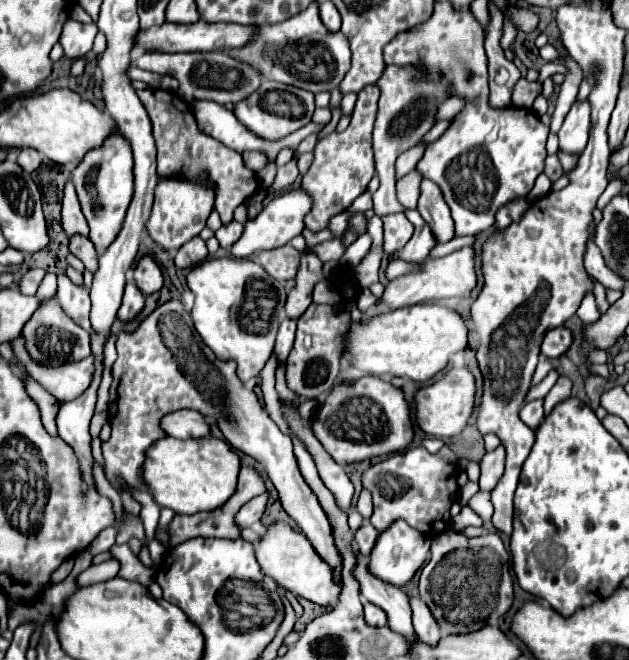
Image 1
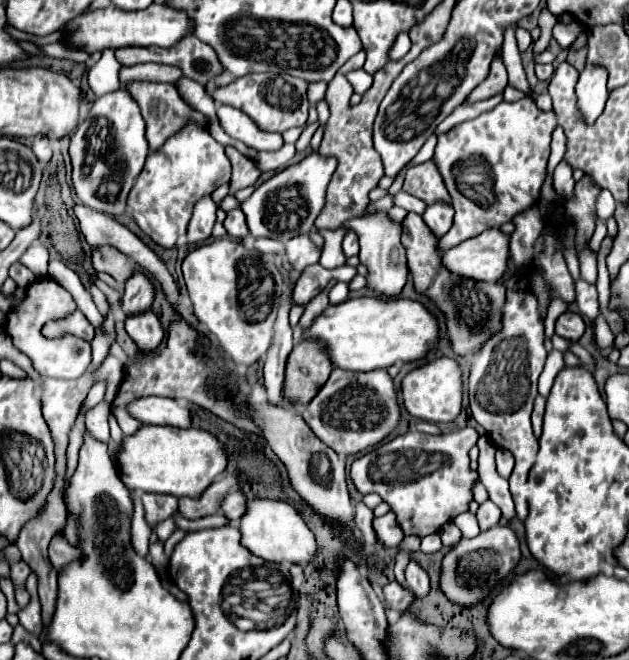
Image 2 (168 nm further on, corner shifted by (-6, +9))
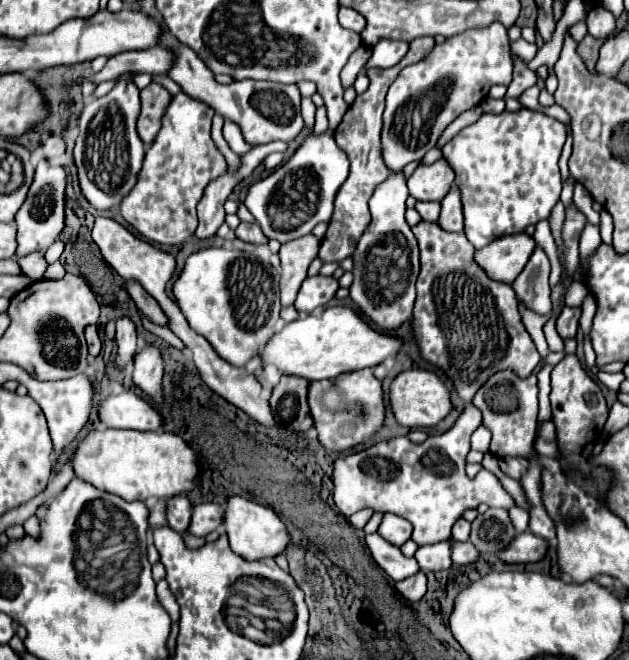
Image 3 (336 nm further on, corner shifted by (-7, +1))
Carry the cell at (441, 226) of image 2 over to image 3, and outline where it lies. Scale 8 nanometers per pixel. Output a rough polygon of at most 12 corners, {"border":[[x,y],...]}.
{"border":[[458,185],[442,199],[438,223],[446,231],[464,231]]}

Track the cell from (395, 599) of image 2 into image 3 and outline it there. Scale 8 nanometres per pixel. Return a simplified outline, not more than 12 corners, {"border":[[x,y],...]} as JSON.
{"border":[[422,571],[398,581],[396,589],[408,601],[420,601],[426,593]]}

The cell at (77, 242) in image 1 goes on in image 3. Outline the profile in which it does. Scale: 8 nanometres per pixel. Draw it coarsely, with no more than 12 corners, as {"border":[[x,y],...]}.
{"border":[[128,281],[126,291],[152,323],[166,327],[168,317],[158,301]]}

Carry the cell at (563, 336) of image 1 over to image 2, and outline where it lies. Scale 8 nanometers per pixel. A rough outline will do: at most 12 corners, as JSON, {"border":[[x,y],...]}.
{"border":[[571,311],[559,315],[555,333],[577,343],[585,333],[583,317]]}

